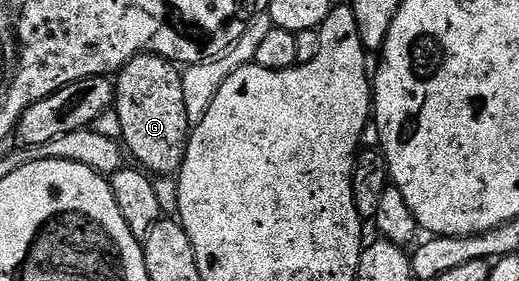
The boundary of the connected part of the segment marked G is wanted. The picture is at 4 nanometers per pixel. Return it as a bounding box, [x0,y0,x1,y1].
[112,53,191,178]

